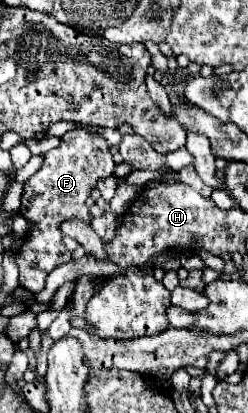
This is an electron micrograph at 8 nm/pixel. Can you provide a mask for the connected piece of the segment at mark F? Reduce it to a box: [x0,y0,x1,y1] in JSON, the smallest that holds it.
[16,130,116,294]

